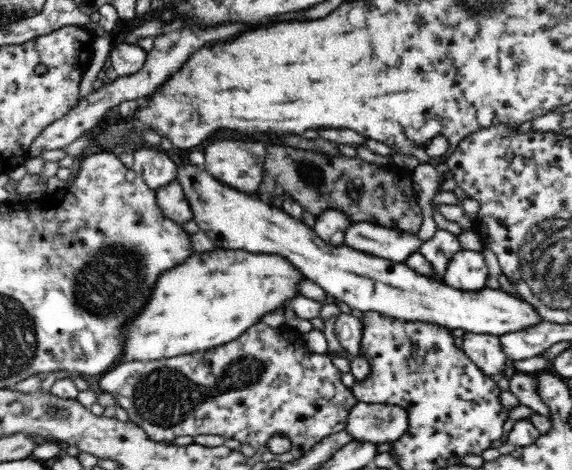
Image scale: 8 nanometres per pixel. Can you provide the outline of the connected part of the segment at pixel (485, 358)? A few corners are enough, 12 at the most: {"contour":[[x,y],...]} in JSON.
{"contour":[[465,333],[462,350],[484,375],[505,377],[499,336]]}

